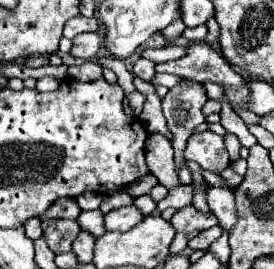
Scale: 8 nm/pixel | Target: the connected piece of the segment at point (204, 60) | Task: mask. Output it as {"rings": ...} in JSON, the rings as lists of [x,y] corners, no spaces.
{"rings":[[[193,42],[185,58],[155,64],[157,72],[169,72],[181,78],[191,78],[197,82],[213,80],[221,86],[243,86],[245,80],[231,70],[231,66],[221,58],[209,44]]]}

